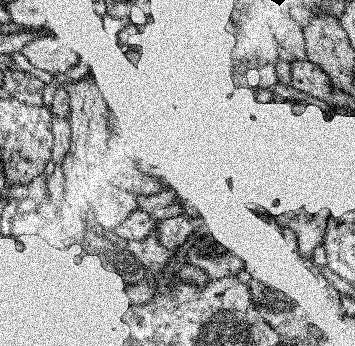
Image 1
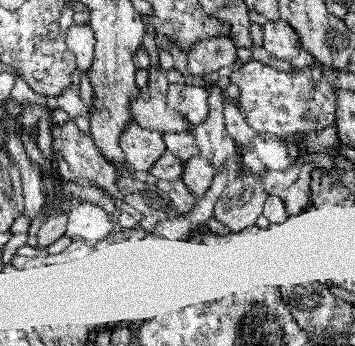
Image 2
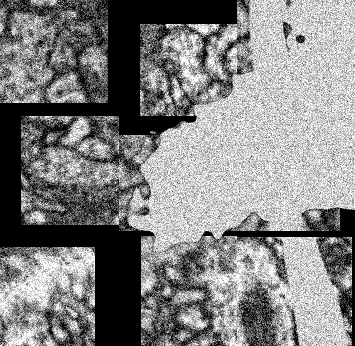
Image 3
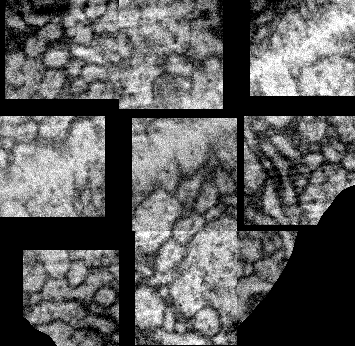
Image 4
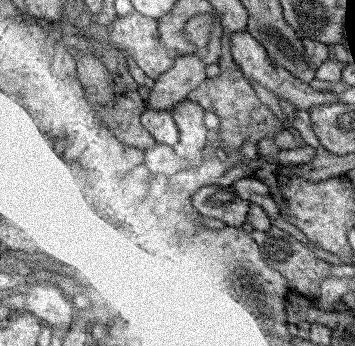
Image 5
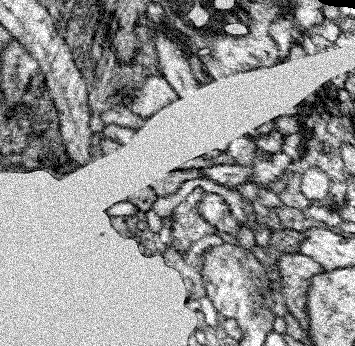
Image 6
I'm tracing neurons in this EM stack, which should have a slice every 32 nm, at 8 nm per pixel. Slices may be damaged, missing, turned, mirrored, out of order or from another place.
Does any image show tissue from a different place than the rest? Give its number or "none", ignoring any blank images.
6

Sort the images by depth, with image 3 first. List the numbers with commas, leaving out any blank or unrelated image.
3, 5, 4, 1, 2

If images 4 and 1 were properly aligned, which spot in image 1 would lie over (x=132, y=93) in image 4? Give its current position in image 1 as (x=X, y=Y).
(x=154, y=245)

